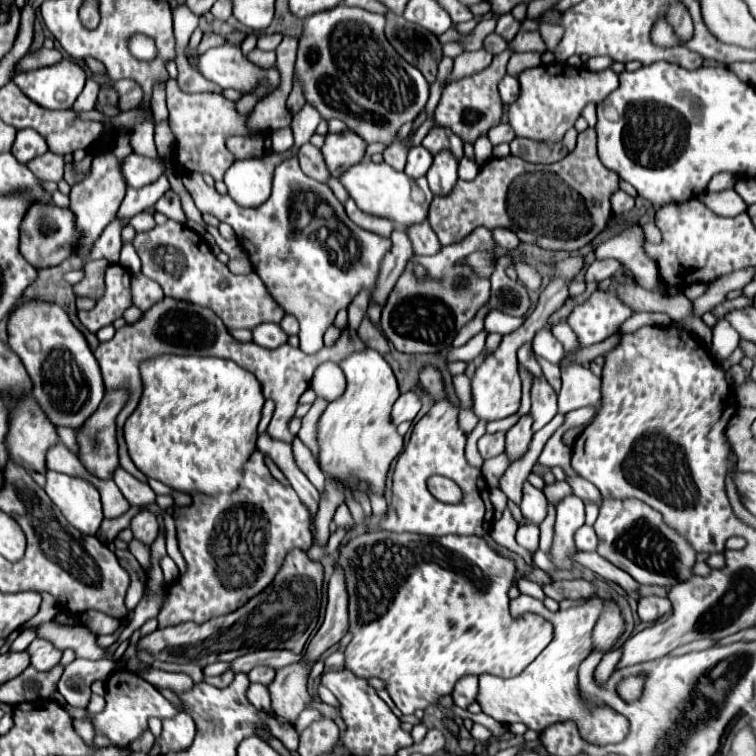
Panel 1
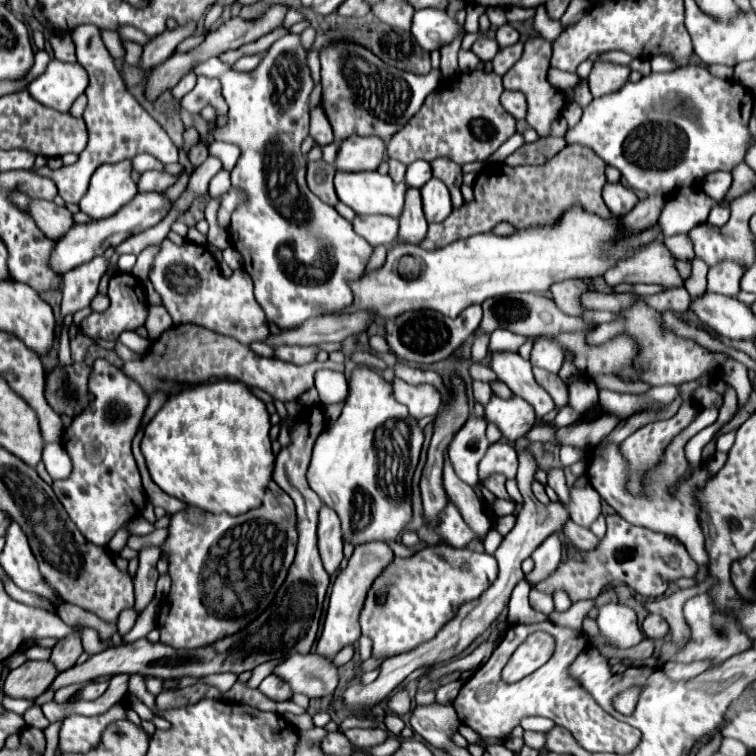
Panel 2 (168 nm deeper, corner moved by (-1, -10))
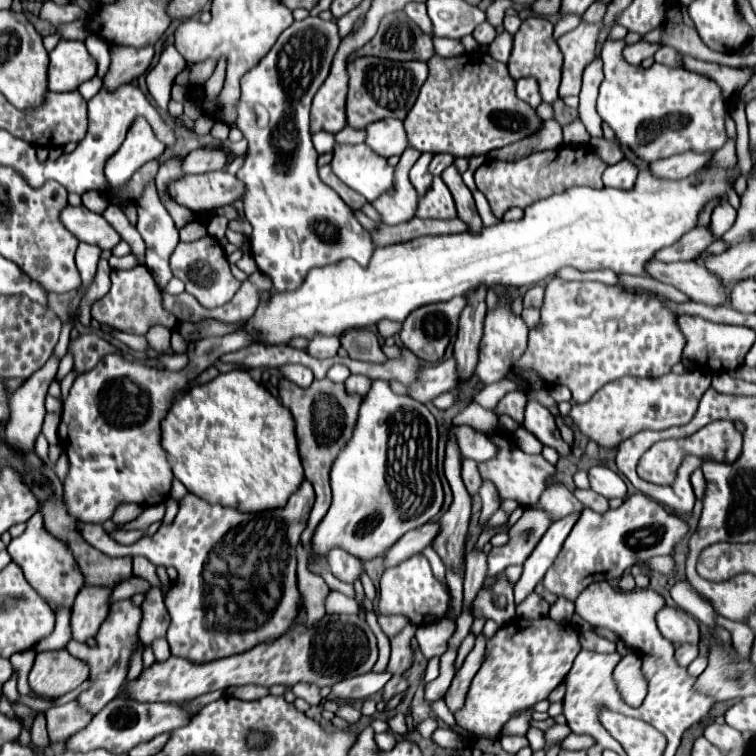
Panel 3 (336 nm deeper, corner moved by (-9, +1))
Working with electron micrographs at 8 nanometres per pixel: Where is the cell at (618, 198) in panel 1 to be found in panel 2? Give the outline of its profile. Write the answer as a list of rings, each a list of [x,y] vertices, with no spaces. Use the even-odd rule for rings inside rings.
[[[606,182],[602,188],[602,198],[604,198],[606,206],[610,208],[610,212],[614,212],[614,214],[618,214],[618,212],[628,214],[638,202],[636,192],[626,188],[622,182],[616,182],[616,184]]]

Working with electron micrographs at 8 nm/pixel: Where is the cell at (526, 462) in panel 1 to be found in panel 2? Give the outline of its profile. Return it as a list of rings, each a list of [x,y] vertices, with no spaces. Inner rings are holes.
[[[560,406],[558,408],[558,414],[556,414],[556,418],[554,418],[554,424],[556,426],[568,426],[568,424],[572,424],[572,420],[576,420],[578,418],[578,414],[570,408],[570,406]]]

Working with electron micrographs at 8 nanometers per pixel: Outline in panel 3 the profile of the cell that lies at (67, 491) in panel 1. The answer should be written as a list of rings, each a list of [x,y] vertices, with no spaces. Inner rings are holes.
[[[240,327],[222,337],[206,337],[190,343],[190,365],[178,373],[128,361],[120,353],[108,353],[94,369],[76,377],[64,401],[58,429],[60,443],[70,459],[70,469],[64,479],[68,513],[82,523],[102,525],[112,519],[120,505],[136,503],[150,507],[164,503],[170,495],[172,471],[160,445],[160,421],[168,413],[170,399],[190,379],[214,365],[220,355],[254,343],[260,343],[260,335]]]

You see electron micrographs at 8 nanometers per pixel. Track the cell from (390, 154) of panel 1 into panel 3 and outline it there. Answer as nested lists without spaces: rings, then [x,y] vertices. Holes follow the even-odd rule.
[[[407,147],[396,165],[394,191],[382,197],[384,203],[372,203],[374,209],[380,213],[380,221],[384,225],[398,225],[398,223],[410,221],[416,215],[418,197],[416,197],[416,191],[412,189],[412,183],[408,181],[408,171],[412,169],[418,157],[420,153],[416,153],[416,149]]]

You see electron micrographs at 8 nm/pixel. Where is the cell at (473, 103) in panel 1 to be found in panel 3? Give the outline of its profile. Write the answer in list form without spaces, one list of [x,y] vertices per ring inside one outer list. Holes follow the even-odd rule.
[[[464,53],[460,57],[440,57],[434,55],[428,61],[430,75],[426,83],[420,89],[420,95],[410,109],[410,113],[404,119],[404,129],[408,135],[410,147],[418,149],[420,153],[452,153],[454,157],[476,157],[486,155],[494,149],[500,149],[504,145],[510,145],[512,141],[520,141],[532,133],[536,133],[540,119],[536,117],[536,111],[520,101],[514,93],[516,81],[510,77],[508,67],[496,59],[492,59],[488,53]]]

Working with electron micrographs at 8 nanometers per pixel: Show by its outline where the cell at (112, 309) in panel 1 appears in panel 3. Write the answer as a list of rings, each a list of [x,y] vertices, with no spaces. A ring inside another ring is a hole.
[[[136,265],[136,267],[124,269],[124,271],[112,271],[110,277],[112,277],[112,289],[100,301],[96,301],[92,305],[92,317],[98,323],[104,323],[118,331],[138,333],[138,335],[146,335],[148,327],[156,325],[156,323],[160,323],[168,329],[174,327],[176,317],[164,309],[162,291],[144,265]]]

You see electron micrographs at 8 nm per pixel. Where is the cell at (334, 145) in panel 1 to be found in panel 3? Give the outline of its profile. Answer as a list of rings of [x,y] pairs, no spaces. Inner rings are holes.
[[[380,119],[366,127],[366,145],[380,157],[400,155],[408,147],[408,139],[400,119]]]

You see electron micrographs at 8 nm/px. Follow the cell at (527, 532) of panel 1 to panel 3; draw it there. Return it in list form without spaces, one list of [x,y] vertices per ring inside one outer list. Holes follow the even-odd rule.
[[[564,517],[560,521],[554,521],[548,531],[544,533],[544,537],[540,539],[540,543],[536,545],[536,549],[530,553],[530,557],[524,563],[524,573],[520,577],[520,581],[514,587],[514,597],[516,597],[516,605],[520,605],[532,591],[534,587],[544,579],[546,571],[554,565],[556,555],[562,549],[564,539],[568,537],[572,525],[576,523],[578,517]]]

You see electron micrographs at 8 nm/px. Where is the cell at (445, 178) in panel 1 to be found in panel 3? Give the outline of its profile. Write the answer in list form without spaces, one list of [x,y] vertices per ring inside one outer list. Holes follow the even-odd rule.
[[[434,177],[428,193],[418,203],[416,217],[424,217],[424,219],[448,219],[448,217],[456,217],[454,199],[452,199],[446,183],[442,181],[442,177]]]

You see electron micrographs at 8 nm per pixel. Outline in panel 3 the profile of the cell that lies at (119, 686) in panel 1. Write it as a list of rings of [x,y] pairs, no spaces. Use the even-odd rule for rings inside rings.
[[[70,701],[66,705],[60,707],[52,707],[46,711],[46,719],[48,719],[48,735],[54,743],[62,743],[68,737],[72,737],[74,733],[82,731],[84,727],[88,727],[88,723],[92,721],[94,713],[80,707],[78,701]]]

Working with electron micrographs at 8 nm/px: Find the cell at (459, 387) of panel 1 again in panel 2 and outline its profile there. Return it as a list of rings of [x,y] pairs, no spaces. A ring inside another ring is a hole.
[[[472,416],[462,428],[464,430],[460,430],[450,444],[448,458],[458,478],[470,486],[478,486],[478,462],[490,448],[490,442],[486,438],[486,422]]]

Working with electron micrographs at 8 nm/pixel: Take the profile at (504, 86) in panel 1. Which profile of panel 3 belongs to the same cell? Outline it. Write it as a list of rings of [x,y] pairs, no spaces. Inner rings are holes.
[[[534,77],[518,79],[518,81],[516,81],[516,95],[518,95],[518,99],[526,101],[526,103],[532,105],[534,109],[542,103],[542,101],[540,101],[540,93],[538,93],[538,85],[536,85],[536,79],[534,79]]]

